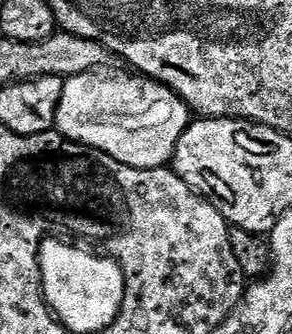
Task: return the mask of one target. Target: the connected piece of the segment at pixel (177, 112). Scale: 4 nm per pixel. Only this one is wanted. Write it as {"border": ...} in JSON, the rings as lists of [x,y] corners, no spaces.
{"border":[[[95,71],[67,77],[62,83],[60,107],[54,116],[57,132],[69,141],[79,141],[89,149],[99,149],[112,159],[137,169],[160,169],[171,164],[180,135],[190,126],[192,110],[177,93],[149,77],[114,71]]]}

